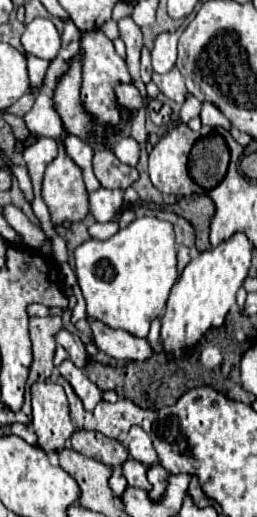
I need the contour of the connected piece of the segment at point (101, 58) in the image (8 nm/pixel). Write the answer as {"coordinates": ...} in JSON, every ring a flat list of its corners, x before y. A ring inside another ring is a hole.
{"coordinates":[[93,29,89,33,83,33,81,39,81,49,85,53,85,61,83,61,83,87,81,87,81,99,85,103,87,113,91,113,99,123,103,125,113,125,119,119,119,107,115,103,115,93,113,87,115,83,123,81,129,83,131,75,127,71,125,61,115,53,115,47,111,43,111,39,107,39,103,35,103,31]]}

